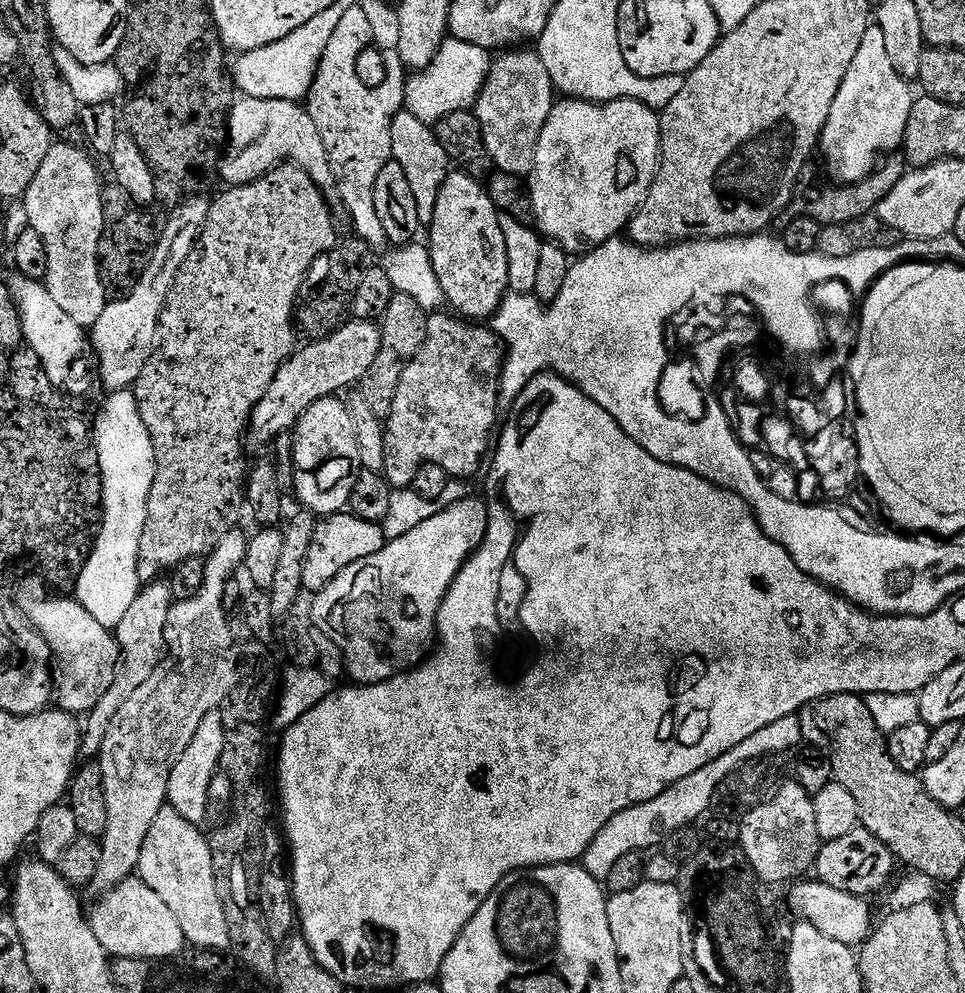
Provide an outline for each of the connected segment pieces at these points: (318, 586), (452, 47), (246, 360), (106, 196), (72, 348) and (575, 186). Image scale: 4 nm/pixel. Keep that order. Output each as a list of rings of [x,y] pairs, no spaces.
[[[351,511],[337,512],[335,516],[323,517],[314,530],[314,539],[310,542],[310,550],[306,554],[306,566],[302,570],[303,591],[315,594],[323,590],[346,566],[354,566],[354,562],[362,562],[362,558],[370,558],[370,554],[378,554],[384,548],[383,523],[375,520],[363,520],[353,516]]]
[[[449,37],[439,48],[434,62],[407,79],[405,111],[433,126],[448,114],[469,111],[480,96],[491,61],[492,56],[487,49]]]
[[[285,162],[276,165],[274,170],[270,170],[262,178],[258,178],[254,182],[249,184],[237,184],[229,187],[228,192],[224,192],[215,201],[214,199],[209,203],[208,206],[208,217],[204,223],[204,228],[200,231],[200,240],[196,243],[196,248],[190,254],[190,258],[186,258],[186,262],[182,266],[182,270],[178,274],[178,278],[174,282],[174,286],[170,290],[170,294],[166,298],[164,303],[164,309],[160,315],[160,326],[158,329],[158,339],[156,346],[152,350],[152,357],[146,362],[146,366],[142,370],[142,374],[136,380],[134,385],[134,391],[136,394],[136,401],[138,402],[138,410],[142,414],[142,422],[146,422],[146,430],[150,434],[152,439],[152,445],[154,446],[154,458],[156,459],[156,473],[154,474],[154,482],[150,486],[150,498],[148,499],[148,509],[146,510],[146,526],[142,530],[141,541],[139,542],[138,550],[138,570],[136,573],[139,576],[139,580],[142,584],[155,583],[161,576],[161,572],[167,570],[167,572],[173,571],[177,566],[181,565],[185,560],[195,557],[207,557],[209,553],[216,548],[218,542],[222,540],[227,532],[233,531],[237,527],[236,524],[236,511],[240,507],[245,507],[246,504],[246,464],[244,468],[244,452],[246,453],[246,433],[248,431],[249,423],[252,419],[252,411],[258,406],[258,402],[262,402],[262,398],[266,398],[266,390],[270,390],[270,382],[274,382],[274,378],[278,374],[278,370],[289,360],[293,352],[297,351],[298,343],[296,344],[296,336],[298,337],[297,329],[294,327],[294,313],[296,310],[296,302],[300,295],[300,289],[302,285],[307,281],[308,273],[313,271],[314,265],[323,257],[325,254],[332,251],[333,248],[337,247],[338,239],[336,240],[336,224],[332,221],[332,212],[328,209],[328,200],[322,189],[319,188],[315,182],[310,178],[310,174],[306,174],[301,168],[297,168],[295,164],[291,162]]]
[[[115,182],[105,183],[100,193],[102,198],[102,214],[104,215],[104,229],[98,246],[100,259],[100,277],[104,279],[105,289],[112,294],[127,294],[134,290],[134,286],[142,278],[146,266],[150,266],[152,255],[156,249],[158,228],[152,225],[145,209],[122,190],[122,186]]]
[[[13,275],[13,280],[9,281],[9,288],[12,298],[19,310],[20,321],[23,326],[23,341],[25,345],[32,348],[38,358],[42,359],[43,369],[50,377],[50,382],[55,389],[65,388],[74,393],[82,394],[88,391],[92,384],[86,379],[77,380],[73,376],[74,365],[90,348],[90,338],[87,331],[78,326],[74,318],[58,306],[53,295],[50,294],[47,285],[43,281],[27,279],[25,276]]]
[[[557,99],[546,118],[546,126],[542,126],[542,138],[538,138],[534,166],[530,173],[530,179],[527,181],[528,192],[532,195],[532,214],[535,227],[541,237],[547,238],[553,244],[561,244],[564,251],[569,254],[580,254],[585,250],[597,248],[599,244],[605,244],[607,240],[615,240],[627,229],[628,221],[639,210],[641,202],[647,198],[650,186],[656,177],[656,169],[659,167],[660,117],[653,109],[647,108],[645,104],[637,100],[611,100],[609,104],[591,104],[588,100]]]

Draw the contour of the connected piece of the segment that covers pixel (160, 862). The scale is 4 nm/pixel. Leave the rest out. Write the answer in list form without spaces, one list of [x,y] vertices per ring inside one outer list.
[[[165,806],[154,818],[150,834],[146,834],[138,876],[170,906],[174,918],[178,918],[178,926],[182,926],[185,941],[191,947],[193,944],[193,949],[224,950],[230,945],[230,926],[226,926],[226,910],[222,910],[222,898],[218,898],[209,837],[200,831],[178,810]]]

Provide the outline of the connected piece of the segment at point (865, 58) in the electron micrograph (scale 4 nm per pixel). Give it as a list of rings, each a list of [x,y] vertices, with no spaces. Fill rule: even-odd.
[[[868,27],[862,37],[862,46],[858,46],[858,54],[854,54],[854,62],[850,62],[850,70],[846,70],[846,78],[838,90],[838,98],[834,98],[834,106],[830,106],[830,118],[820,135],[818,148],[821,153],[824,151],[824,160],[828,163],[827,175],[833,181],[846,185],[866,179],[871,172],[876,171],[882,158],[895,153],[903,145],[906,122],[910,118],[914,99],[912,87],[913,85],[900,76],[890,63],[880,27]]]

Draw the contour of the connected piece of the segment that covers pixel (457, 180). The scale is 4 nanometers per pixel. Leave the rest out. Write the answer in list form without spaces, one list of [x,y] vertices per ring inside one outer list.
[[[449,171],[427,232],[426,250],[432,259],[434,274],[438,274],[447,307],[472,322],[484,322],[495,316],[501,300],[510,292],[510,262],[506,258],[500,213],[487,187],[462,171]]]

